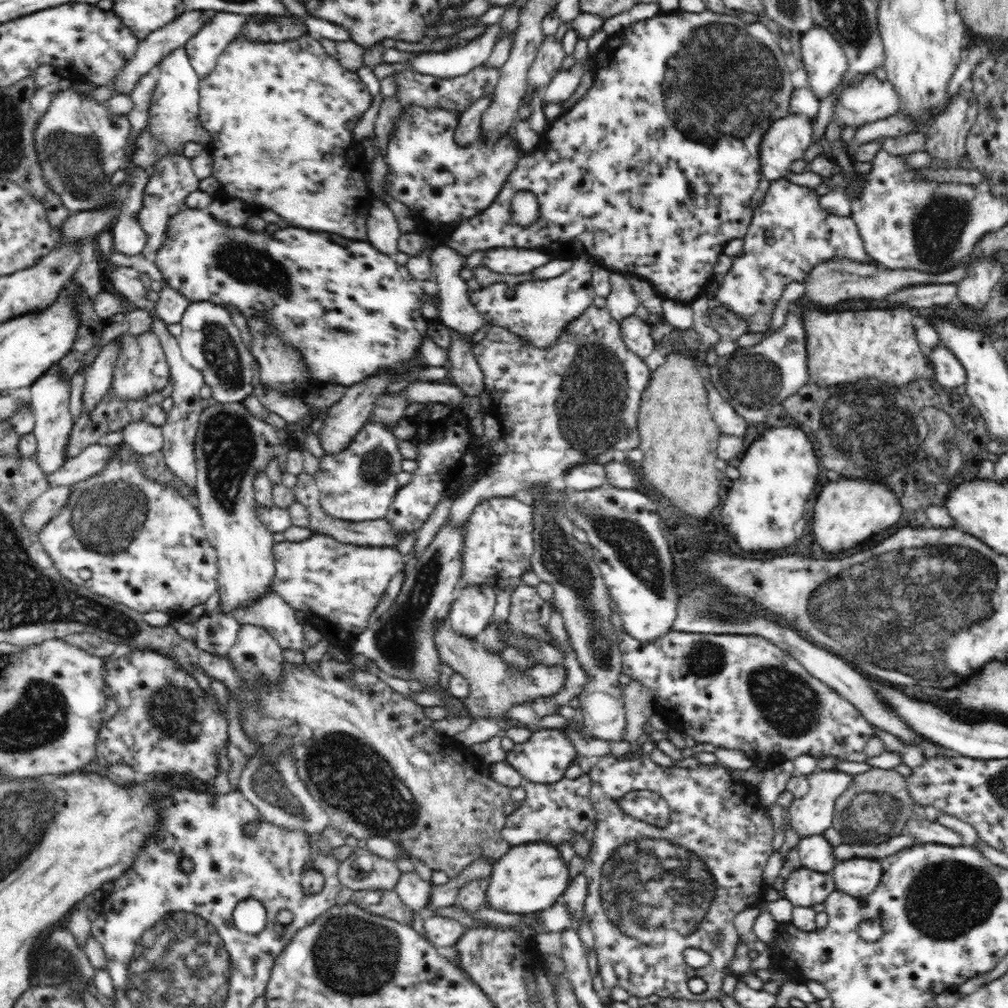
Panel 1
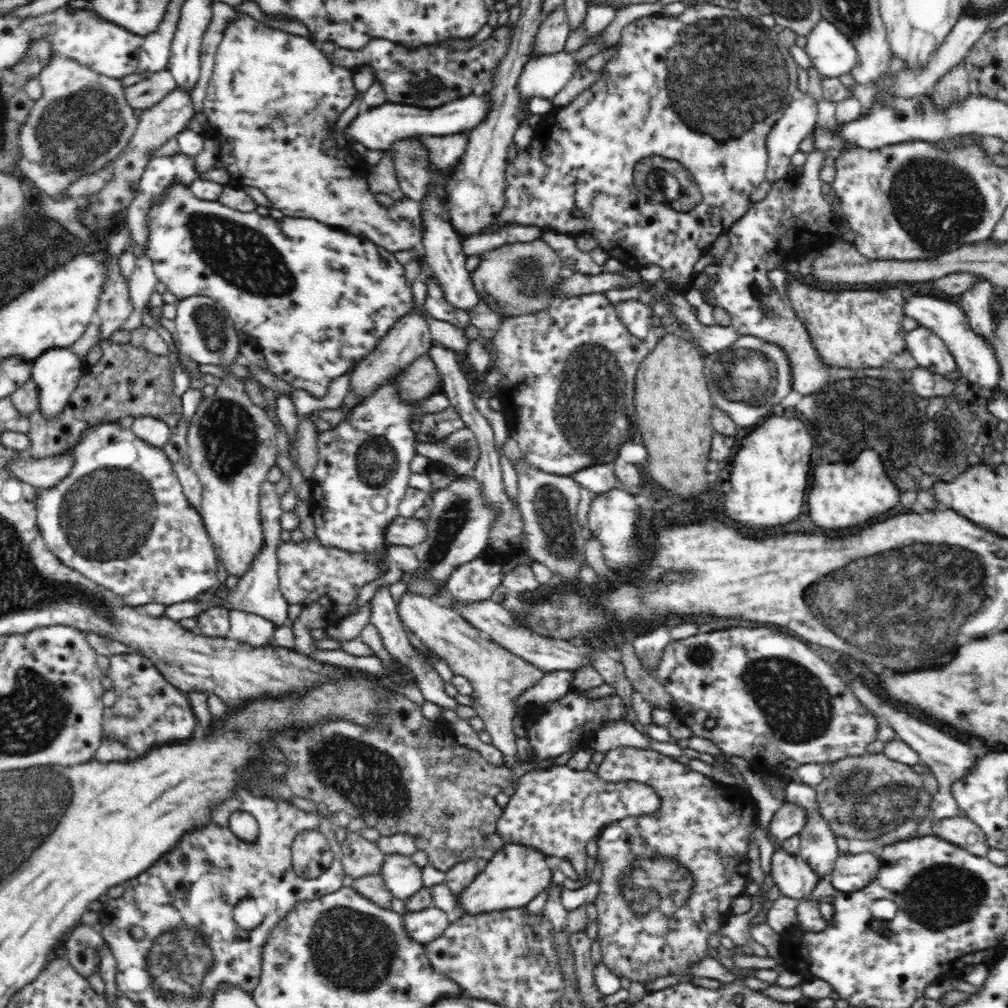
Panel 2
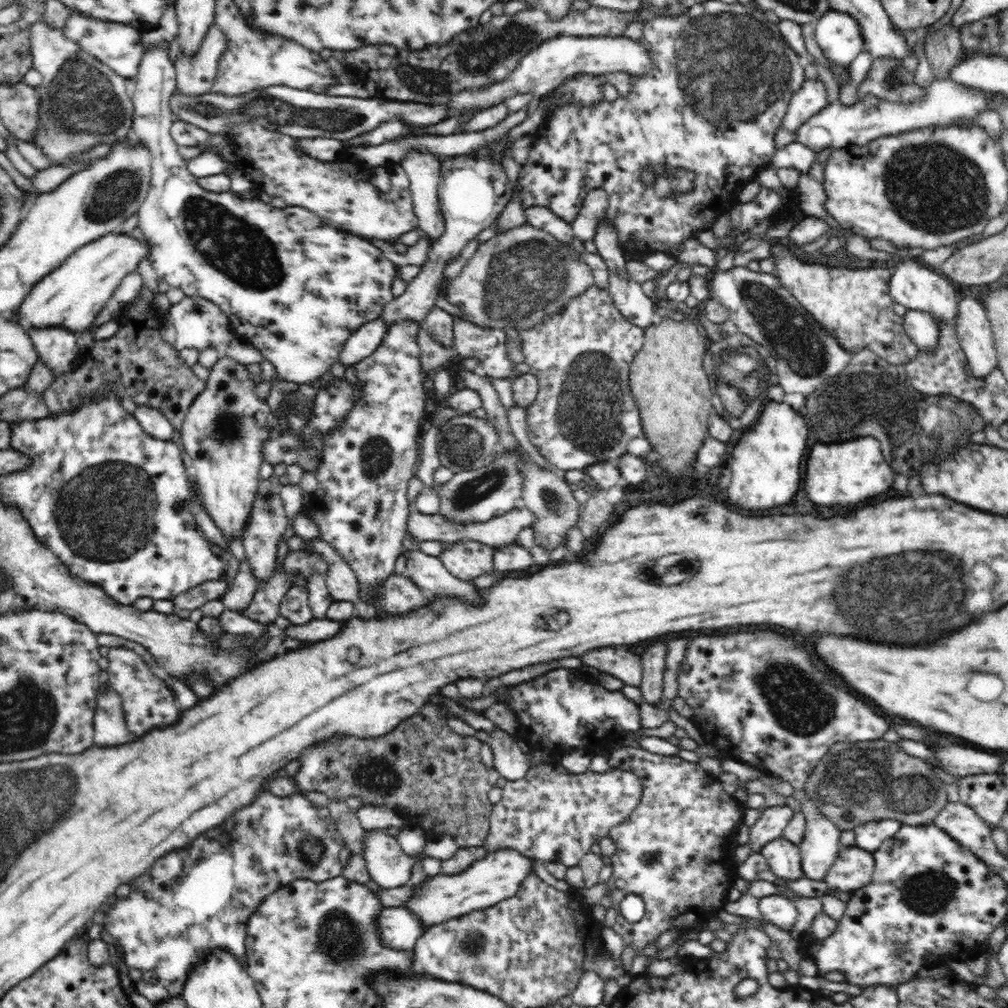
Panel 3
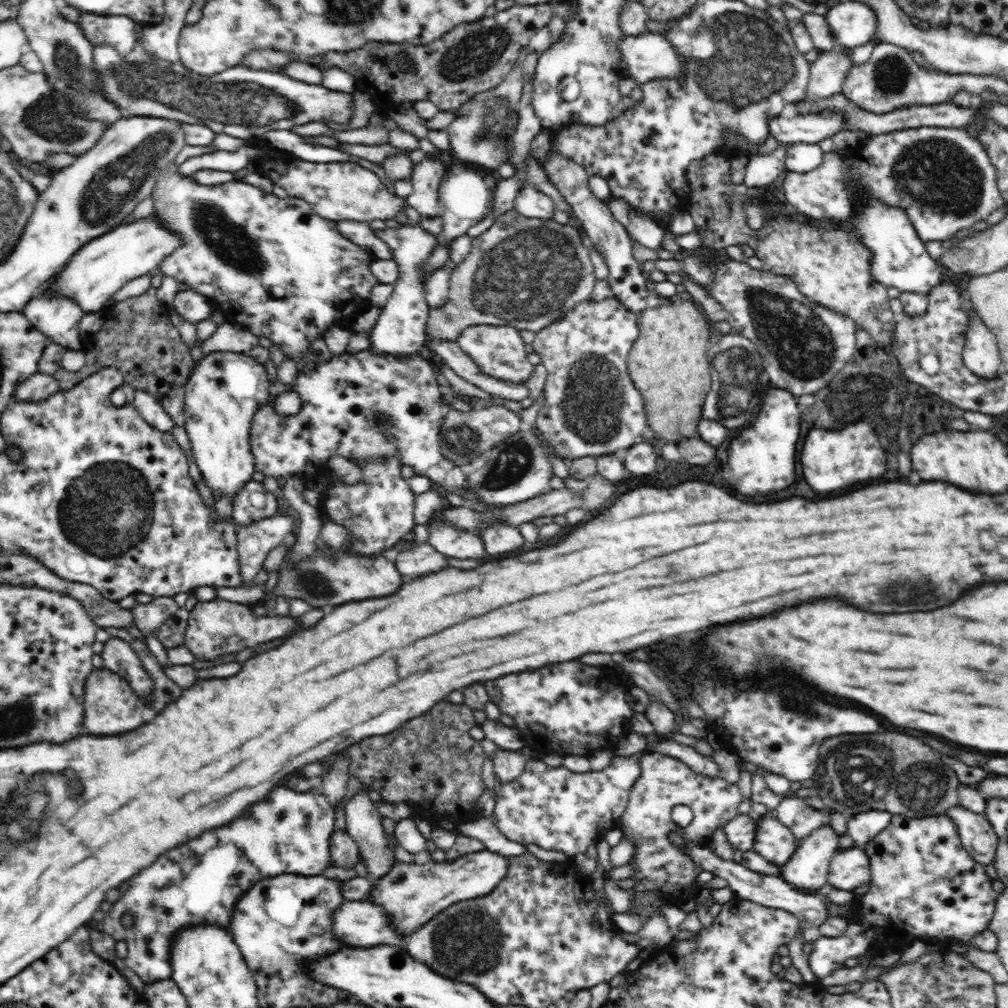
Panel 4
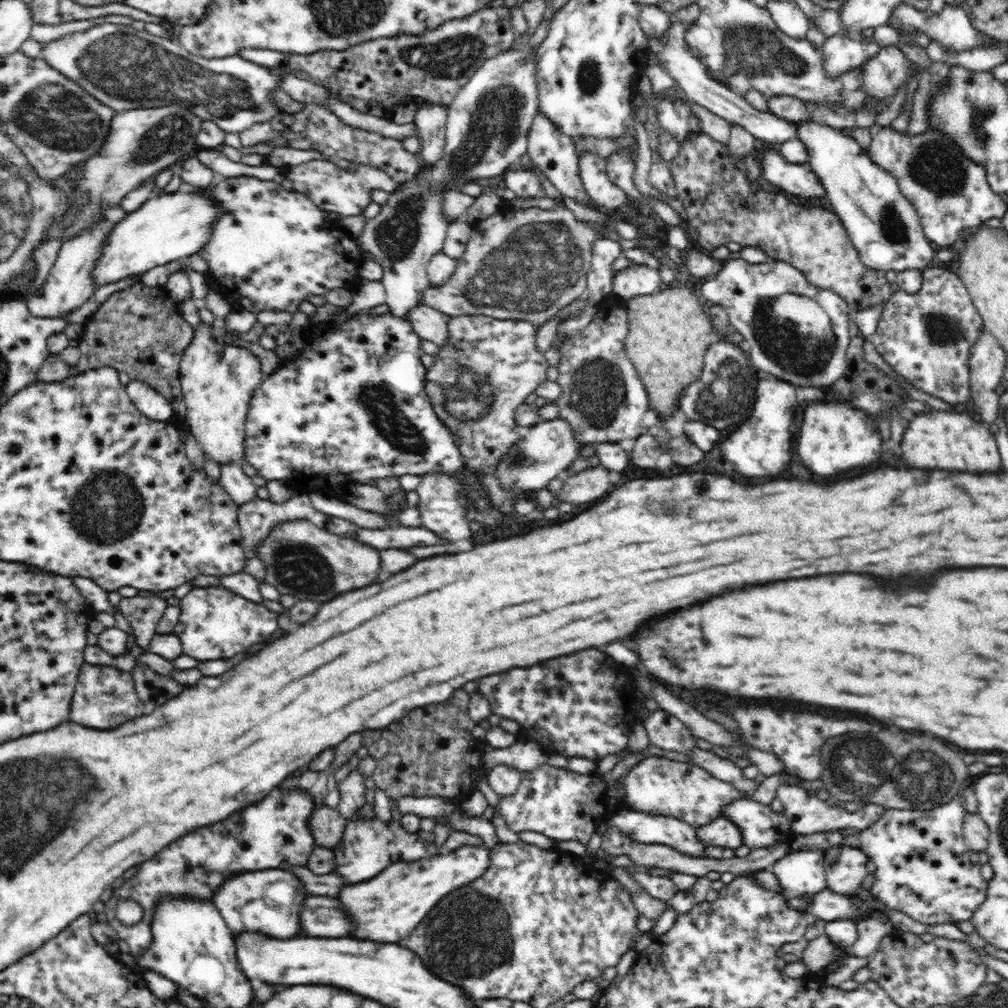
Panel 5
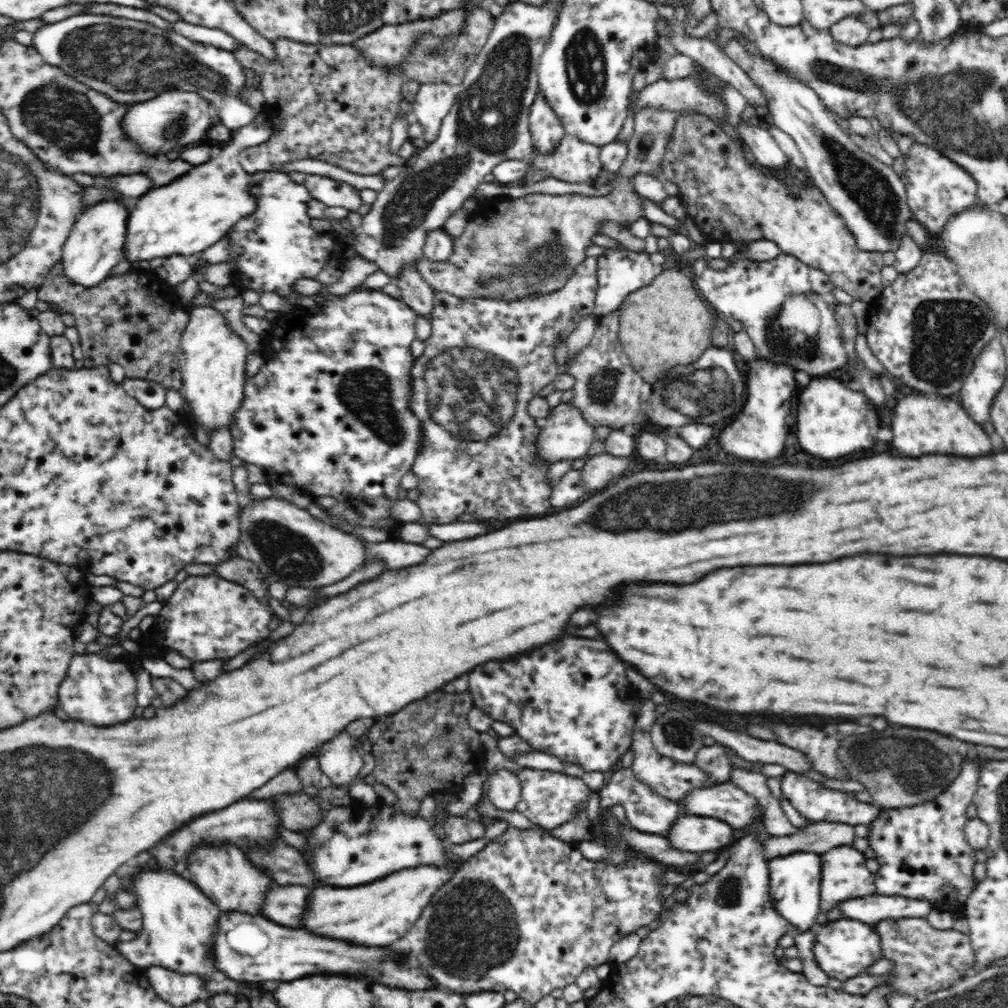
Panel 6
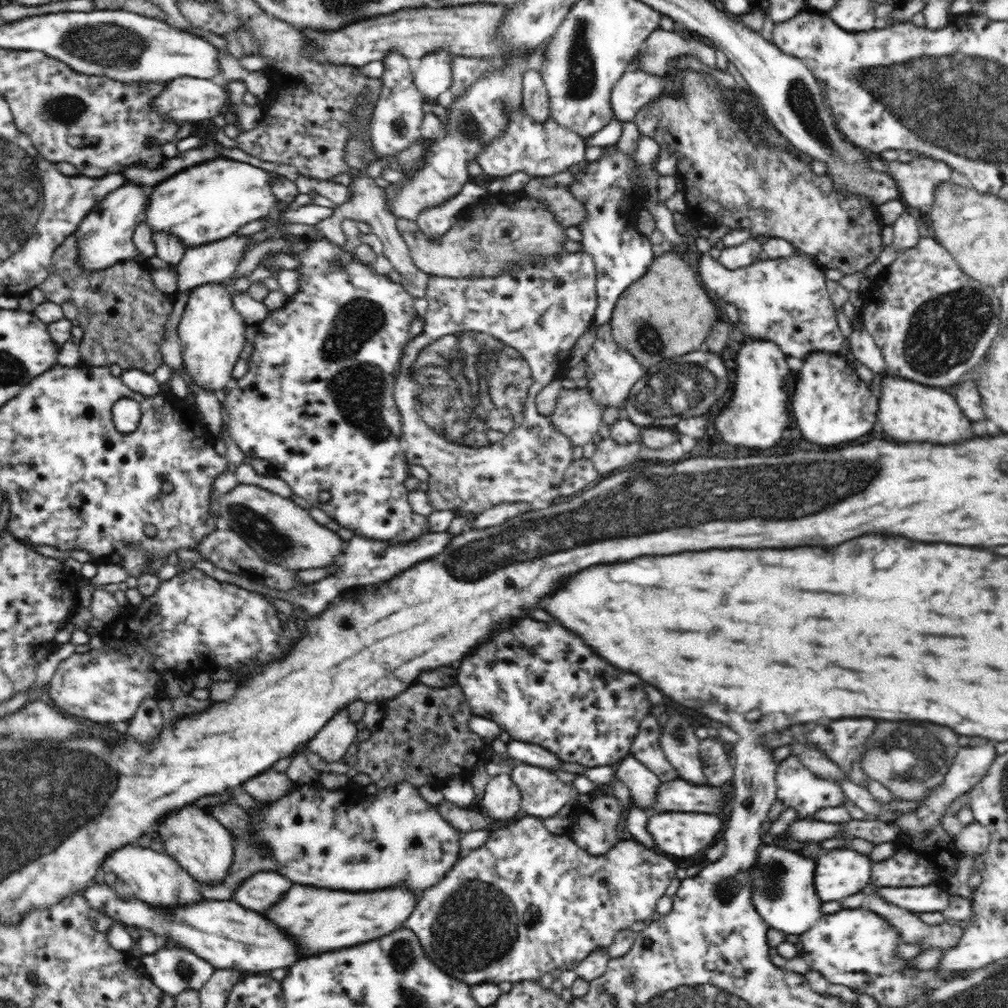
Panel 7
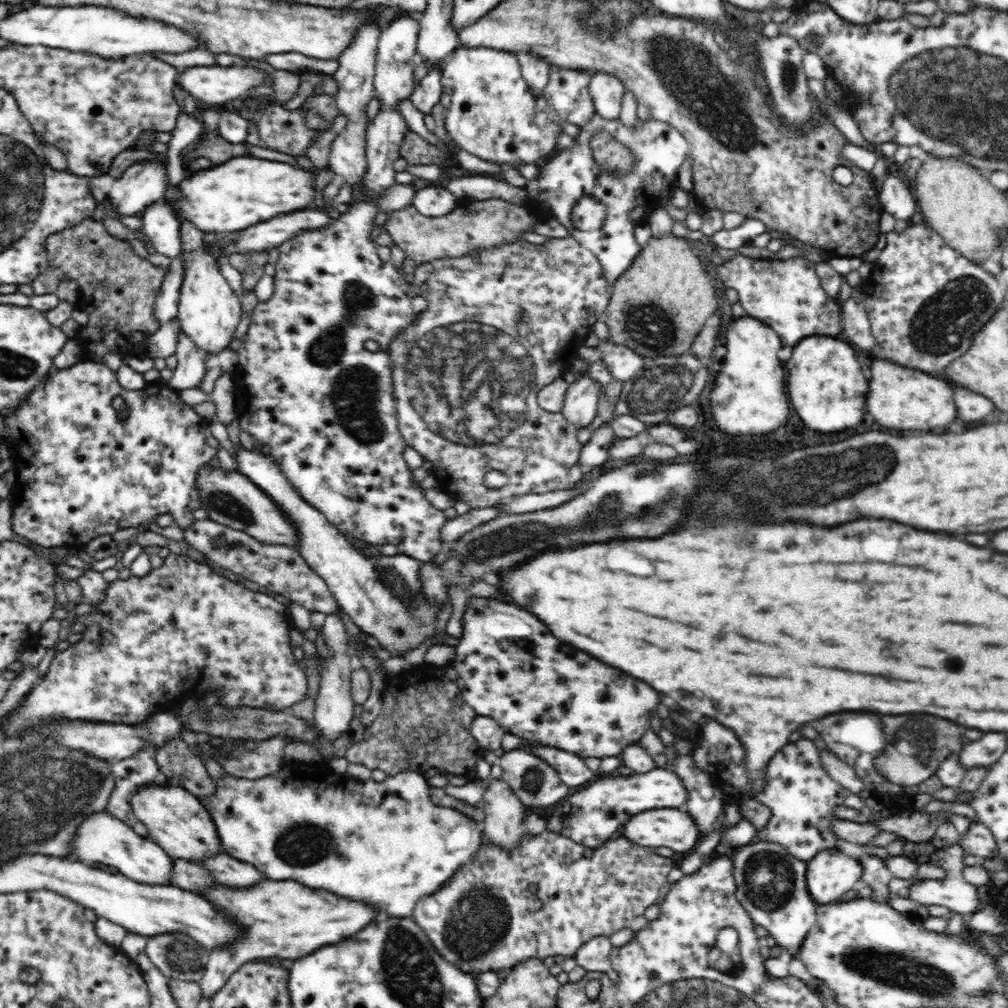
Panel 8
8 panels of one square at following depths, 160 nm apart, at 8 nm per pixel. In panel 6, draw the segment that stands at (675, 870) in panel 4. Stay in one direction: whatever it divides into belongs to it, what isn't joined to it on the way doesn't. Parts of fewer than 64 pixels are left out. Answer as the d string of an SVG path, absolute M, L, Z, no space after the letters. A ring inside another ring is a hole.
M638 700L635 727L632 732L631 751L634 755L632 762L632 773L638 781L648 785L652 791L660 796L678 804L693 789L708 789L717 786L700 768L694 764L684 764L680 761L662 756L653 745L651 728L659 715L656 713L656 704L651 700Z

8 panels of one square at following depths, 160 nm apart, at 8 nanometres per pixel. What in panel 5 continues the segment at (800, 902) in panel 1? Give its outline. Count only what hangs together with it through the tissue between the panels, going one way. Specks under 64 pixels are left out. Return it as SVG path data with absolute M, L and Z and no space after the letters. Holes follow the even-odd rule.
M749 796L727 805L722 817L736 824L744 845L751 850L792 842L795 837L782 813L773 812L769 805L752 801Z

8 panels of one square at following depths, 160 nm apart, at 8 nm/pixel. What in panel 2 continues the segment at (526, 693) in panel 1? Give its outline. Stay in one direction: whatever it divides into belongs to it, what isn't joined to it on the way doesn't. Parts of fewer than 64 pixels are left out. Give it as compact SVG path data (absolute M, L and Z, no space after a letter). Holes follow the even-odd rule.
M405 592L399 605L396 605L396 612L403 624L406 624L437 658L444 660L454 675L465 676L471 682L471 696L474 698L471 707L484 721L485 730L491 736L492 746L502 752L504 767L512 770L518 761L515 743L517 736L512 730L512 718L517 715L518 710L514 700L524 690L538 684L545 672L482 634L458 610L440 607L423 594Z

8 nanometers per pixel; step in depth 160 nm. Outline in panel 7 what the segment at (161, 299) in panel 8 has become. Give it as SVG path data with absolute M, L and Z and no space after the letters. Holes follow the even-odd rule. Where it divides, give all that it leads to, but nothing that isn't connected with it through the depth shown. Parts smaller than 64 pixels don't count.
M234 234L222 240L210 242L210 244L186 248L182 260L175 265L177 266L176 277L178 277L177 293L192 291L194 288L197 288L197 286L208 284L208 282L221 283L232 278L238 263L244 258L246 252L252 248L248 247L249 239L250 236L236 236Z

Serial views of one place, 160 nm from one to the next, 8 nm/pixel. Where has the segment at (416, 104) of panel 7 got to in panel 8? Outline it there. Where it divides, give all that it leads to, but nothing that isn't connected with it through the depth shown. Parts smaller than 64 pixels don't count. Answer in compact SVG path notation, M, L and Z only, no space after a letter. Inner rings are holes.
M399 9L400 16L396 20L382 28L378 44L377 57L375 60L374 87L375 98L378 99L379 108L376 116L368 123L366 131L366 156L368 166L366 166L366 174L362 178L362 191L364 194L360 198L353 198L349 204L349 209L336 220L332 220L330 224L320 228L306 230L298 233L294 237L283 242L278 249L278 256L275 263L275 277L273 277L274 295L267 302L259 302L253 311L252 323L250 324L248 333L244 336L241 349L236 351L239 357L239 366L237 377L244 382L244 404L238 406L240 414L252 416L252 424L240 424L240 431L247 432L255 444L268 446L270 450L270 458L280 467L284 476L290 481L291 485L301 494L302 498L311 504L316 510L319 510L324 518L331 522L342 534L347 537L358 538L372 545L378 544L394 544L398 550L406 556L422 560L431 561L436 554L442 550L440 538L440 529L447 521L444 511L434 508L426 499L423 489L419 483L414 481L414 477L406 461L404 461L404 448L407 444L402 435L400 435L399 422L397 419L397 403L393 396L393 378L391 370L391 361L389 358L389 344L415 322L417 316L413 313L413 294L410 291L410 283L402 277L390 262L384 262L377 253L377 244L370 239L370 232L374 228L374 219L379 213L377 206L377 198L383 195L383 192L389 186L395 183L394 161L400 158L400 144L404 142L404 134L408 130L408 124L396 104L402 100L409 100L417 88L414 82L414 65L417 62L417 38L419 35L419 15L412 11ZM372 340L376 342L379 348L376 352L370 352L366 348L366 342Z

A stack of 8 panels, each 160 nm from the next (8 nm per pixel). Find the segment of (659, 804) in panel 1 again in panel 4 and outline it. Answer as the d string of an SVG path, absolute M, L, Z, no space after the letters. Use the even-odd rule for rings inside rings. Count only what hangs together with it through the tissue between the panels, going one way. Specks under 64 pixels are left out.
M647 749L628 757L614 756L604 770L580 774L567 770L563 765L552 768L541 759L528 759L521 776L512 783L503 784L500 788L490 820L500 833L512 842L522 845L534 844L544 850L562 852L573 861L577 855L587 852L593 842L603 838L608 830L619 826L621 817L628 807L632 788L641 776L639 758L644 753L650 752L652 750Z

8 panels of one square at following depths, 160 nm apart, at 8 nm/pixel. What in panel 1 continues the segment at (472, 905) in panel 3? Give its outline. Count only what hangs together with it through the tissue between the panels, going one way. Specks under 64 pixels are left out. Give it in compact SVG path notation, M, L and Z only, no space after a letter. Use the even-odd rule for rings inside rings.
M542 842L520 844L495 860L488 880L486 901L489 907L510 914L527 915L551 908L569 887L568 863L550 844Z

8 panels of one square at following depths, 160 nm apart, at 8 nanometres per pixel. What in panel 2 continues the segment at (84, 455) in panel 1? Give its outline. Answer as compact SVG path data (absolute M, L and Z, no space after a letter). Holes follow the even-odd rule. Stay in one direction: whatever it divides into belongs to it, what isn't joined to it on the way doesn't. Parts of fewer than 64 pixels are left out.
M56 455L36 460L35 458L12 458L8 467L18 479L38 488L52 488L60 484L72 470L74 459L70 455Z

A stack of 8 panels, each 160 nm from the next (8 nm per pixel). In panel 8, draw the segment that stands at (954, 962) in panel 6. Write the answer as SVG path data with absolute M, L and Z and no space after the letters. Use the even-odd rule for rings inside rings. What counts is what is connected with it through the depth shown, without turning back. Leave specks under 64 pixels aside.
M862 854L860 863L862 863L862 870L864 870L861 878L872 888L872 898L878 904L889 905L890 890L888 889L888 884L890 884L893 876L888 870L886 859Z

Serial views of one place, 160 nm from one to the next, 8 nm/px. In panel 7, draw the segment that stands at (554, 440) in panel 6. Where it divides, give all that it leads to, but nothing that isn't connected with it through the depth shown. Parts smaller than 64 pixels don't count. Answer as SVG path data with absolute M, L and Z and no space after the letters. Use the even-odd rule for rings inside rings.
M587 388L582 389L562 389L560 391L554 412L549 415L549 419L556 431L570 439L570 443L575 446L584 446L592 441L598 433L602 422L602 407L598 406L592 398Z

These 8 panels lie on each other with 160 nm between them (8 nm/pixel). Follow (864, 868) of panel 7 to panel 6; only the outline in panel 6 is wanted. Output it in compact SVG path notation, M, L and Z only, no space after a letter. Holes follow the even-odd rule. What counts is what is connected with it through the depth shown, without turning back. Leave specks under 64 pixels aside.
M840 846L822 854L822 876L820 882L820 911L827 914L836 904L852 898L872 896L876 893L875 876L866 867L867 858L850 846Z

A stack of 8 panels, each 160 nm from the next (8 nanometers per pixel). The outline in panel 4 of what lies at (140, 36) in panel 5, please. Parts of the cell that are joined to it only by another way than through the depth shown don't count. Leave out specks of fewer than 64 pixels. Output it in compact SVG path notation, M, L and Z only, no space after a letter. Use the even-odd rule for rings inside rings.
M140 41L122 56L109 44L98 44L92 46L92 61L94 69L100 74L100 89L107 100L116 103L120 110L129 108L131 112L141 116L156 116L158 118L169 118L182 123L204 125L211 128L215 134L229 134L234 138L248 139L250 137L263 137L263 134L270 130L292 130L294 126L308 124L308 122L334 122L346 126L352 116L353 94L329 90L324 85L306 84L298 79L290 78L284 73L268 72L267 70L252 70L241 64L236 64L232 68L227 68L220 74L212 77L196 75L188 70L181 62L164 62L148 54L141 48Z

